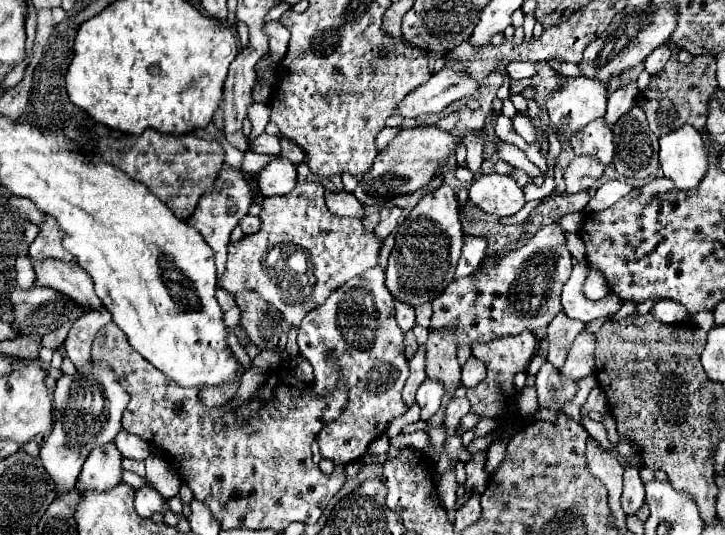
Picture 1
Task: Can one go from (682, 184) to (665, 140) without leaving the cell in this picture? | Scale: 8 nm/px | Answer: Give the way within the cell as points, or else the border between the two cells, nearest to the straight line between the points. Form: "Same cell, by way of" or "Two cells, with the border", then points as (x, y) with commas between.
Same cell, by way of (676, 162)

